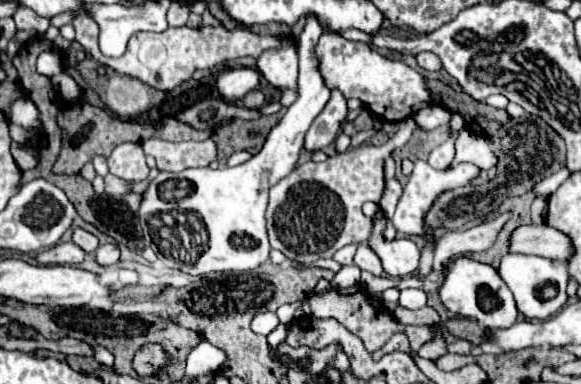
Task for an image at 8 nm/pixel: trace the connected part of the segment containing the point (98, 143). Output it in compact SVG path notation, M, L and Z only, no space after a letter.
M79 102L73 106L63 108L57 114L57 126L61 128L61 154L53 164L55 174L77 174L85 162L93 160L97 154L109 156L119 144L123 142L143 142L147 138L163 138L163 140L205 140L213 134L213 130L193 130L187 124L179 124L173 118L163 120L161 130L153 130L149 126L141 126L137 122L119 120L117 116L111 116L103 108L91 106L87 102Z

